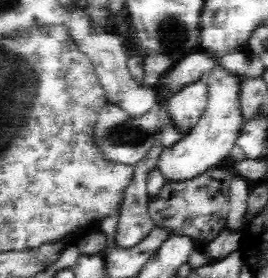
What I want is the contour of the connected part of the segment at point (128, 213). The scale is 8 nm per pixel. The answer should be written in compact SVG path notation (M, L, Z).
M154 147L144 159L133 165L132 178L123 192L116 240L120 246L133 247L142 242L155 227L149 213L148 175L155 169L162 147Z

